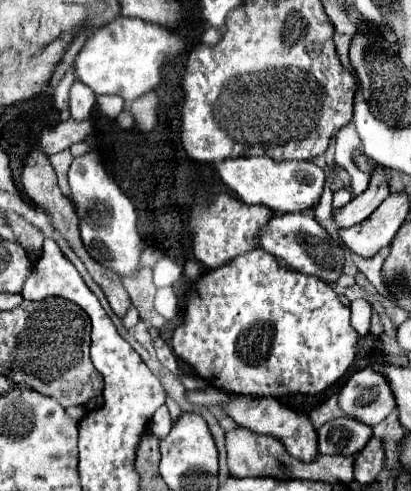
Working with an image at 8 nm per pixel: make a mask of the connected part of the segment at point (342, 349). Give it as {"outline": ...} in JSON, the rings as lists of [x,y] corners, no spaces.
{"outline":[[[254,249],[220,269],[200,277],[186,303],[182,325],[172,335],[172,351],[202,379],[236,395],[284,397],[294,393],[316,395],[338,381],[356,357],[358,333],[350,325],[350,307],[318,277],[280,265],[270,253]]]}

